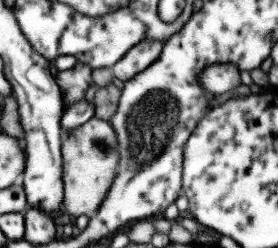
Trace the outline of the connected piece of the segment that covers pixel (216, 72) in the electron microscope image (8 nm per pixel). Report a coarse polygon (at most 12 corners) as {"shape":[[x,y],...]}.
{"shape":[[235,64],[208,65],[200,84],[221,95],[241,85]]}

